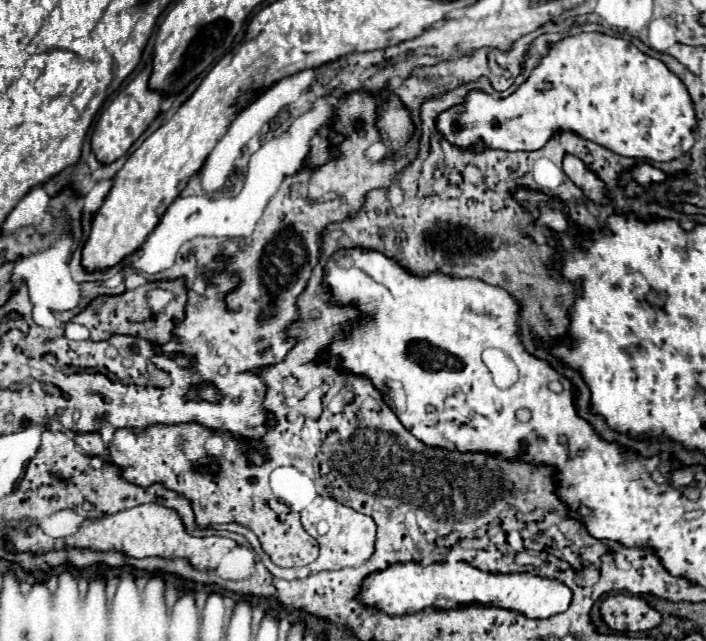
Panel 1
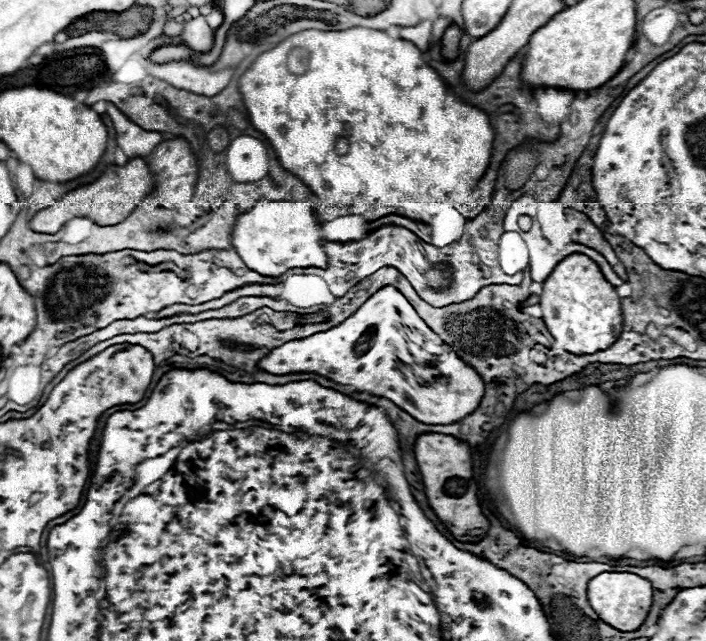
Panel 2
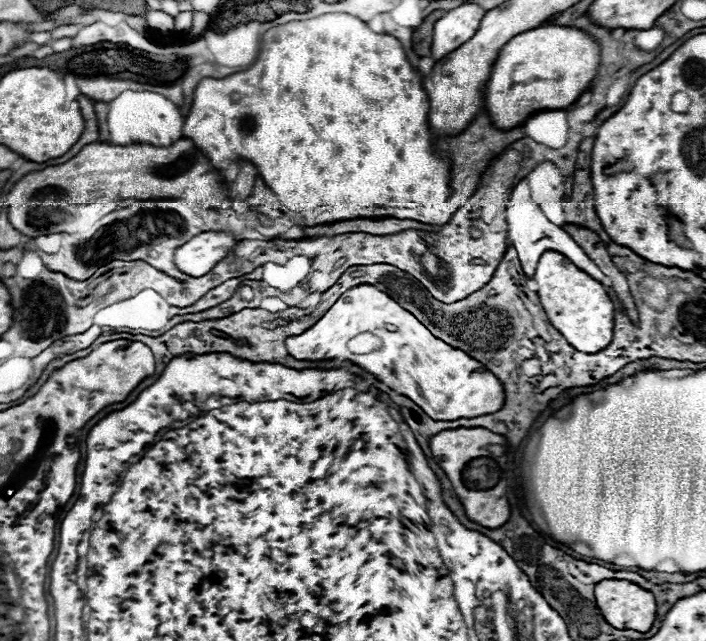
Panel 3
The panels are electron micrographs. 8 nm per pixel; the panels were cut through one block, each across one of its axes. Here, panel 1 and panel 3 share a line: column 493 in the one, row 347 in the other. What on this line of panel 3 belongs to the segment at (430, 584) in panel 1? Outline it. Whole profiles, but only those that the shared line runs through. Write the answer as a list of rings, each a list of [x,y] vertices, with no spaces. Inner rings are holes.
[[[544,252],[540,256],[534,280],[538,284],[536,294],[548,320],[570,342],[570,346],[580,352],[594,354],[612,342],[614,304],[598,280],[592,280],[592,276],[580,272],[580,268],[576,268],[560,252]]]

